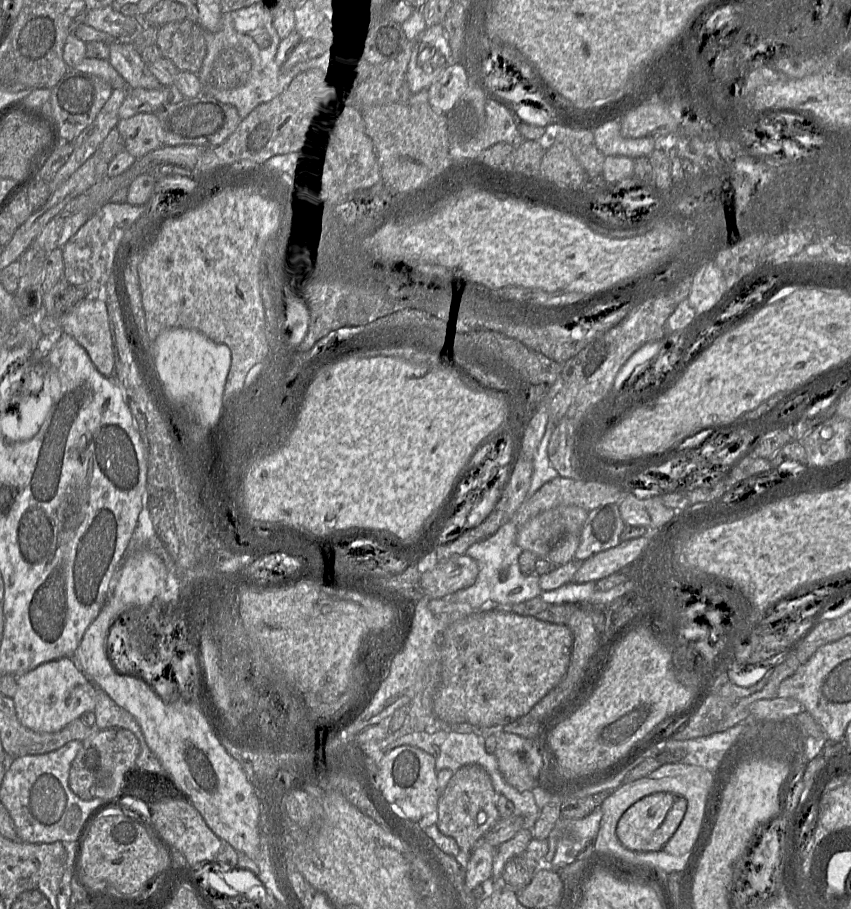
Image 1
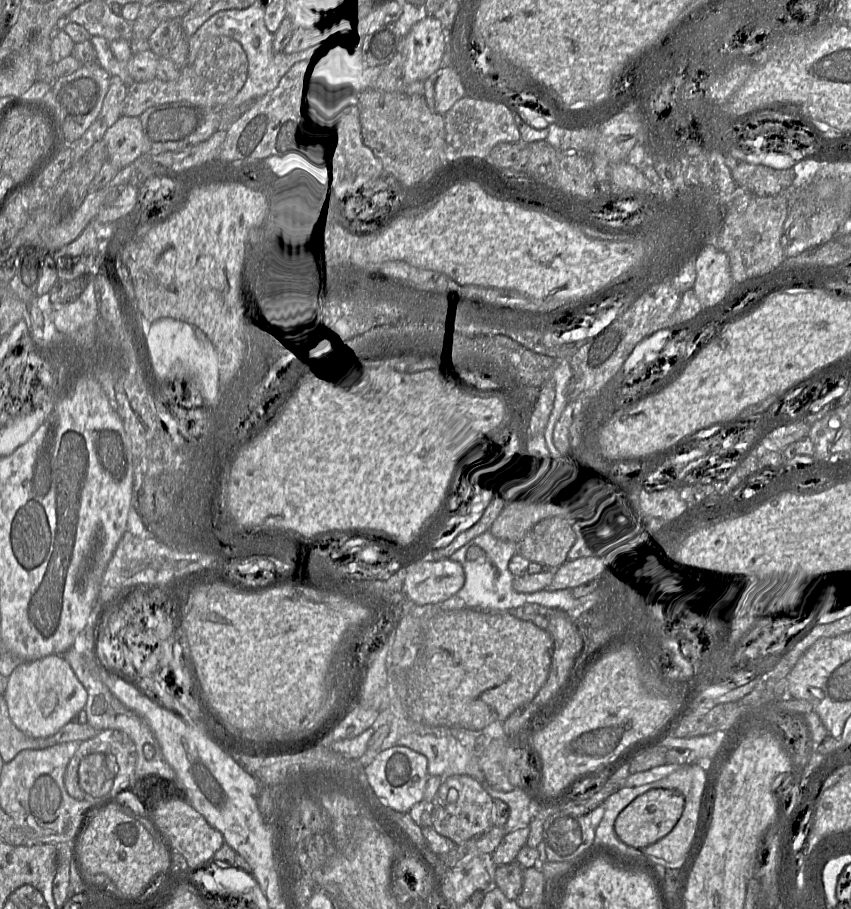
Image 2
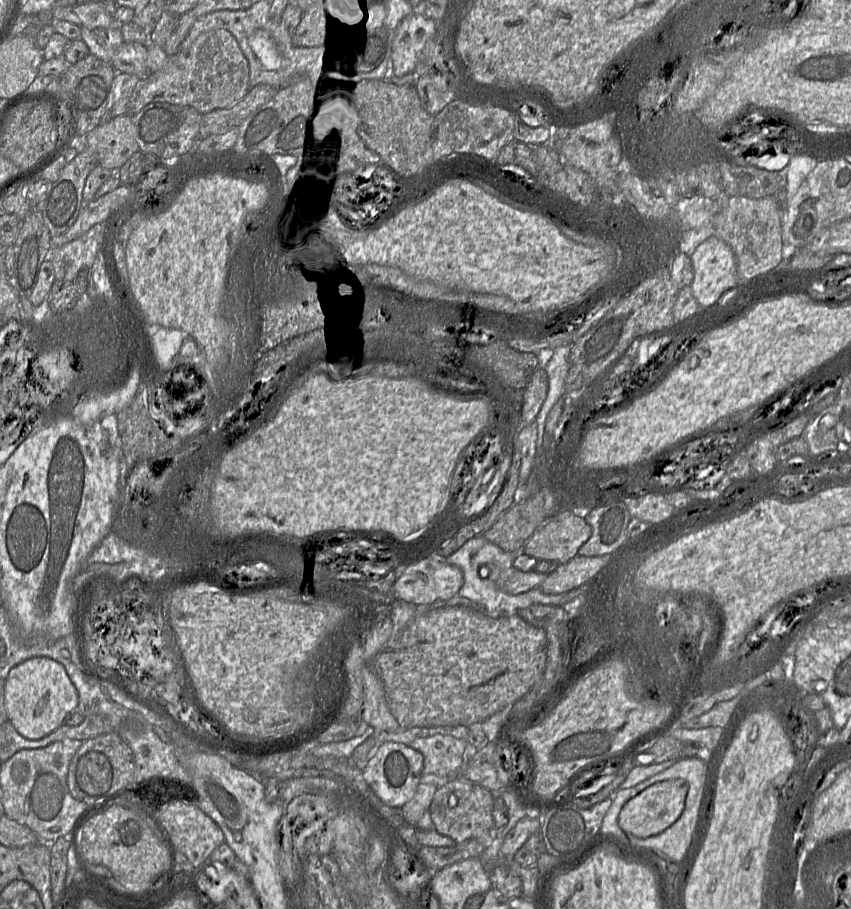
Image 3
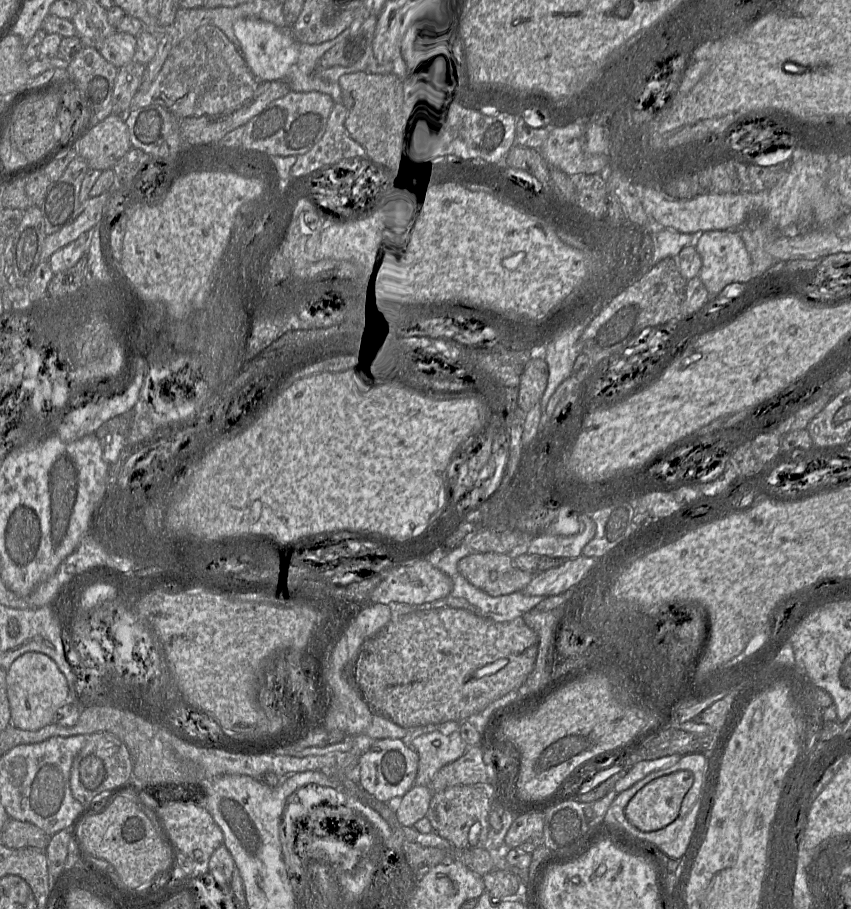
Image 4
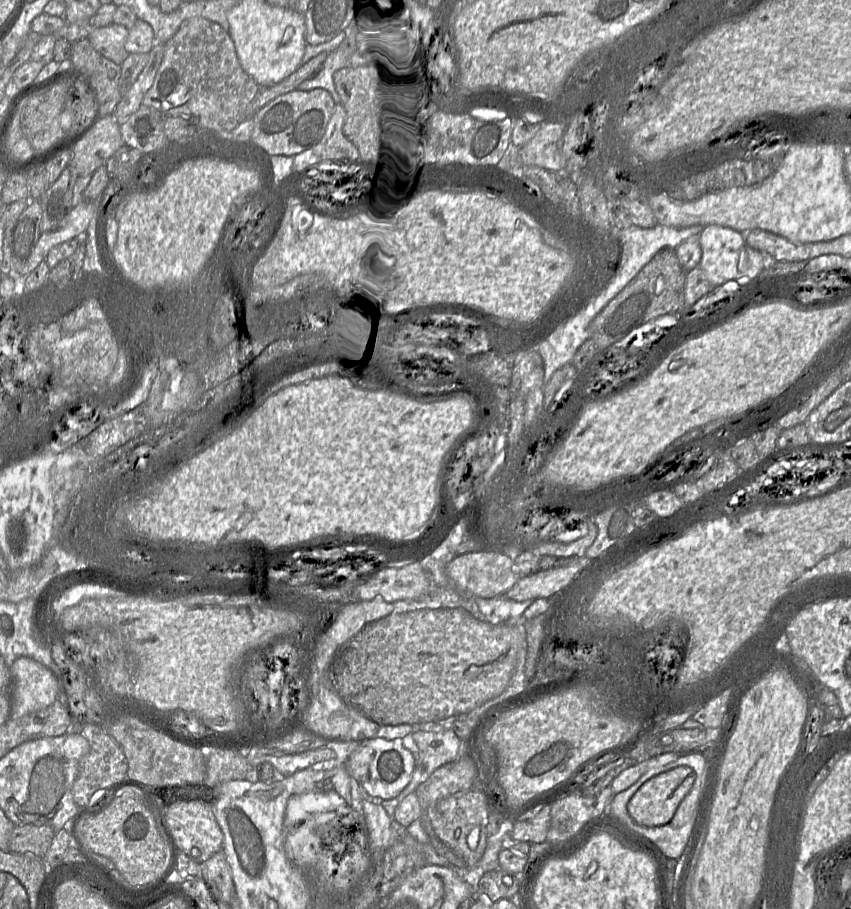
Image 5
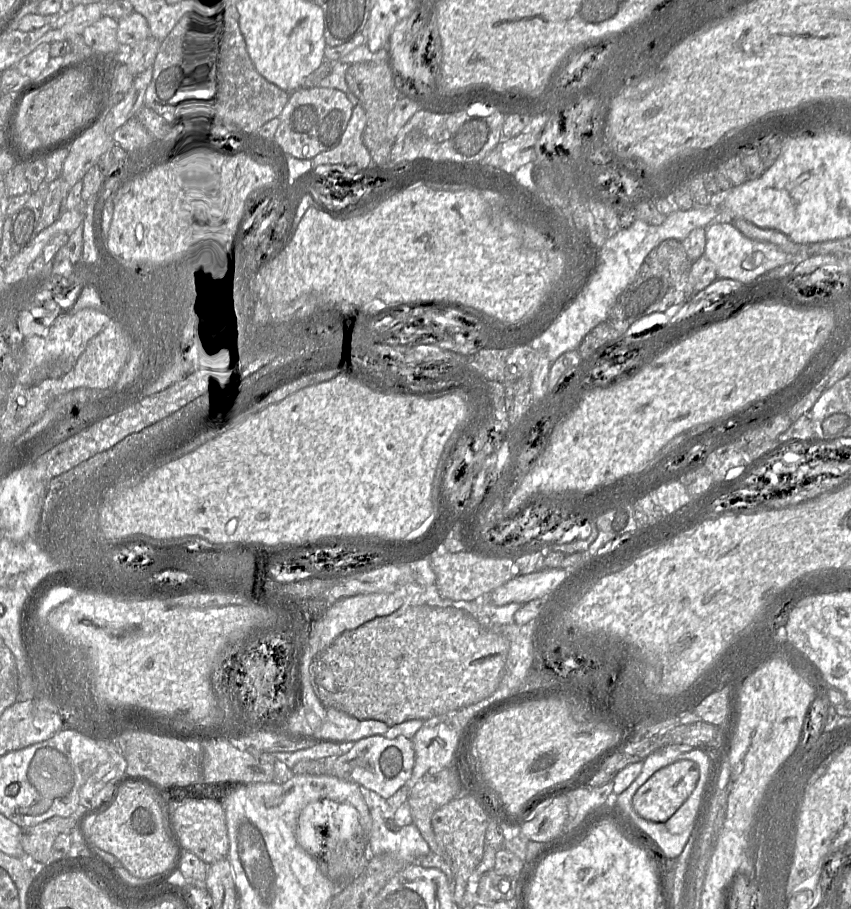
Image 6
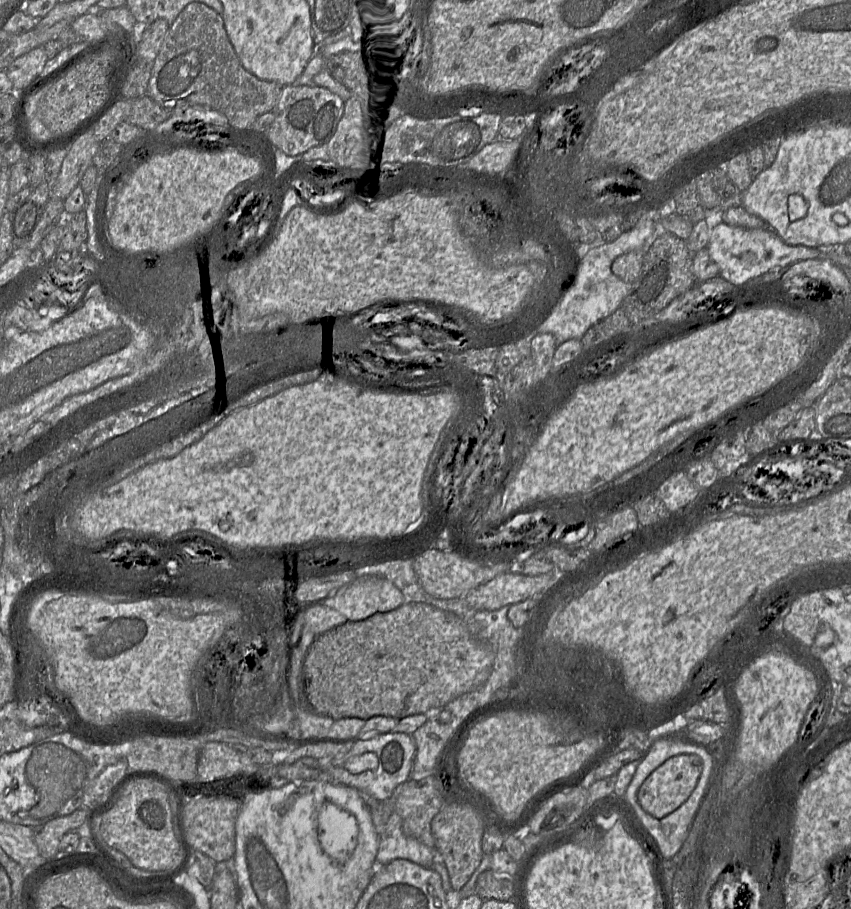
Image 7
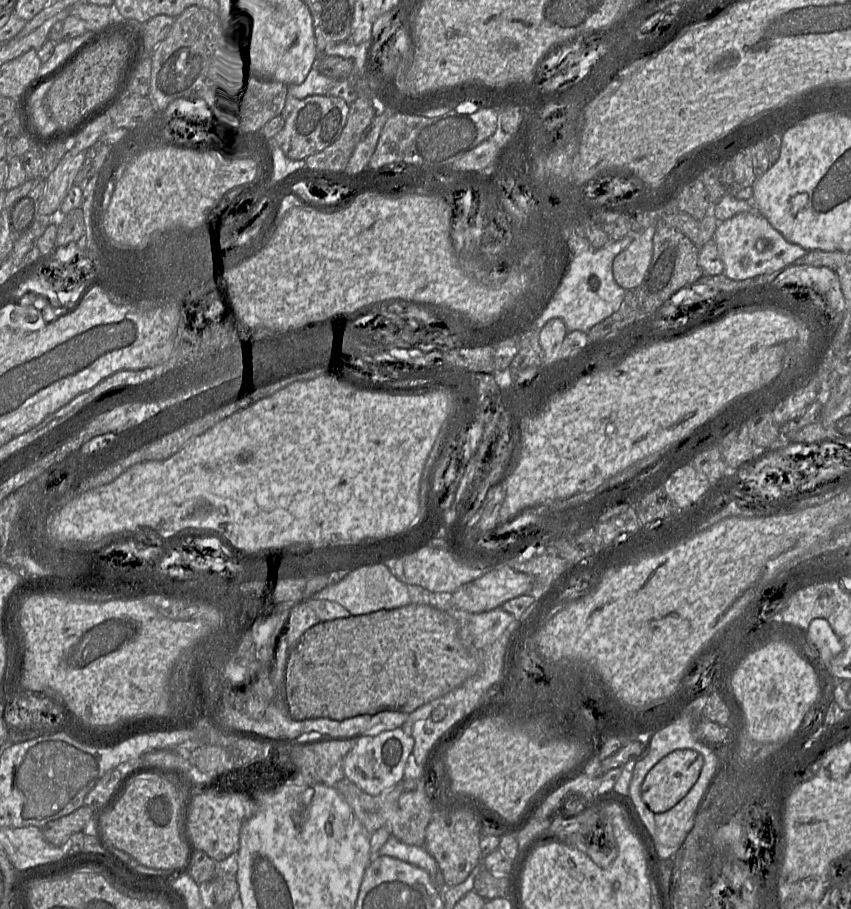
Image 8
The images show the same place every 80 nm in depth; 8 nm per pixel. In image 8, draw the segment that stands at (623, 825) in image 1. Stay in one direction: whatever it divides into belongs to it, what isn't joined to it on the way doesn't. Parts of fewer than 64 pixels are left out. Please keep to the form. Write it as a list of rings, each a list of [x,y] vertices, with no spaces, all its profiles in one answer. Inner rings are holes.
[[[677,749],[662,758],[646,775],[641,785],[641,796],[655,814],[674,807],[694,786],[704,763],[703,756],[693,749]]]

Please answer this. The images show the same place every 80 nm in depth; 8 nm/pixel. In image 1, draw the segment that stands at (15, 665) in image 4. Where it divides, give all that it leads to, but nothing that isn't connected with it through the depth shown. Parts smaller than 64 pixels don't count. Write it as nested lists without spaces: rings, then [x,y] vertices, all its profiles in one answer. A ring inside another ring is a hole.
[[[71,657],[45,662],[19,675],[17,690],[12,698],[19,721],[36,732],[55,733],[96,706],[96,685],[80,670]]]

